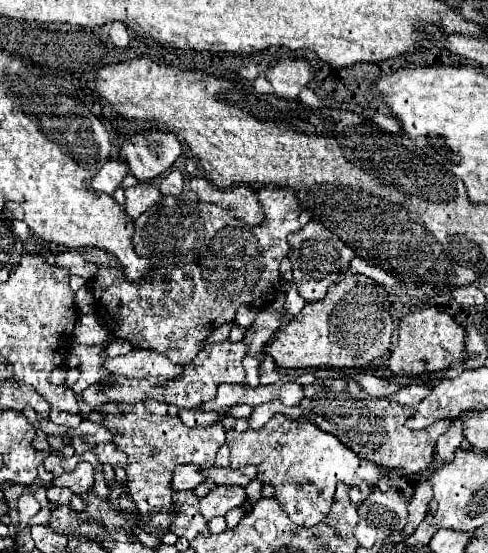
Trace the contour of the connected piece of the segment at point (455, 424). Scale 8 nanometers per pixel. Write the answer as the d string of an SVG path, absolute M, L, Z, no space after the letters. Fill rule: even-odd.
M461 417L451 421L451 429L447 429L447 433L439 437L435 449L441 457L445 457L445 461L453 461L453 455L459 449L459 441L463 441L463 419Z

